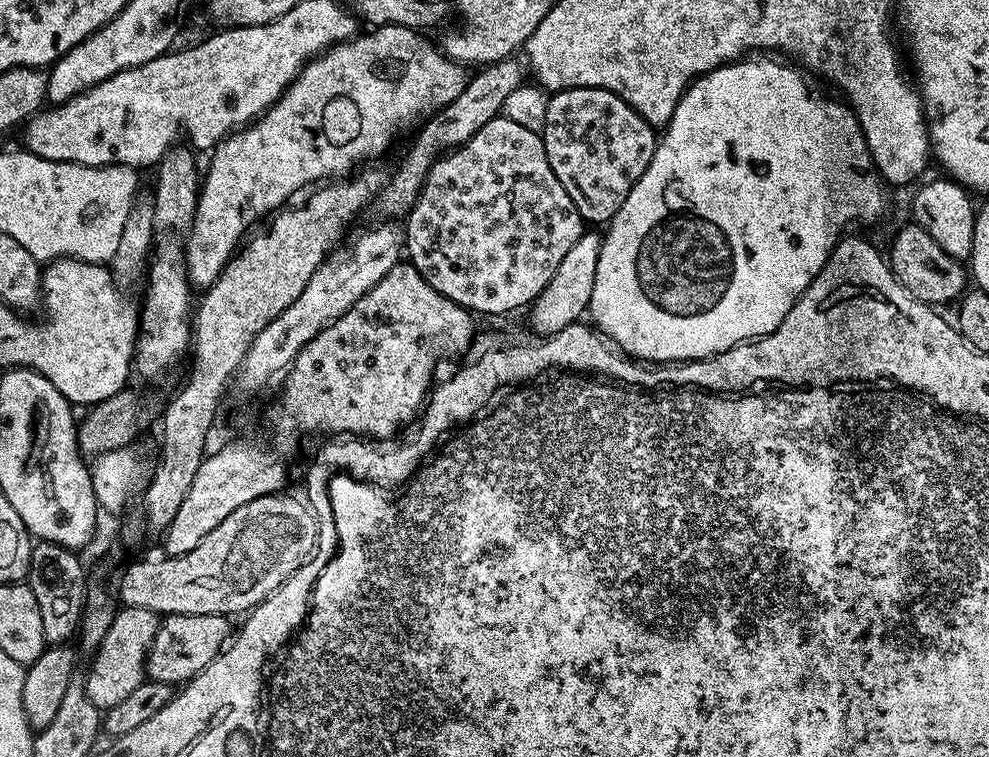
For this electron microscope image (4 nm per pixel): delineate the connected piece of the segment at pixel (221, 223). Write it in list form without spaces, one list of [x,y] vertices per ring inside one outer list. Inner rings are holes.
[[[382,24],[373,27],[371,32],[372,36],[357,34],[351,40],[341,40],[327,52],[321,52],[315,60],[309,60],[263,116],[224,137],[211,149],[212,161],[208,164],[208,173],[203,173],[196,212],[182,244],[187,279],[196,288],[198,286],[197,289],[212,285],[246,233],[285,207],[293,199],[292,192],[307,189],[317,182],[347,177],[357,166],[371,161],[368,160],[371,156],[386,151],[392,139],[403,128],[411,126],[415,116],[427,118],[433,115],[458,98],[464,89],[466,76],[460,73],[463,72],[461,65],[445,58],[441,49],[437,45],[435,48],[424,37],[427,35],[397,24]],[[412,63],[417,64],[416,69],[412,69]]]

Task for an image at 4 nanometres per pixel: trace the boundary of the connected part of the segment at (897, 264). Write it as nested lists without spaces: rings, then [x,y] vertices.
[[[909,222],[892,240],[892,256],[890,255],[892,273],[908,293],[918,298],[924,304],[941,306],[959,301],[966,291],[966,268],[961,261],[955,260],[926,230],[915,222]]]

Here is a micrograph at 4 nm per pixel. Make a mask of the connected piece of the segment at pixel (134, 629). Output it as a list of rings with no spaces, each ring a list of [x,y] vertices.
[[[124,606],[117,611],[103,644],[95,653],[96,669],[88,680],[87,691],[97,709],[107,710],[118,706],[118,702],[130,698],[130,694],[134,694],[134,690],[144,683],[148,648],[154,642],[157,627],[157,613],[150,610]]]

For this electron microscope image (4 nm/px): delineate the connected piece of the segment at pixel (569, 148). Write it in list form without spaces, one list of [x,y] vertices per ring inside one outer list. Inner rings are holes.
[[[566,88],[563,92],[555,93],[555,95],[549,99],[546,118],[544,119],[544,127],[542,129],[547,161],[550,162],[550,168],[554,171],[555,177],[562,182],[562,186],[566,187],[566,192],[570,194],[570,198],[574,202],[577,210],[579,210],[580,216],[583,217],[587,223],[609,223],[612,217],[615,216],[617,210],[624,204],[626,197],[629,196],[630,190],[636,185],[638,178],[645,173],[645,170],[649,168],[649,164],[653,160],[654,136],[652,140],[652,132],[654,132],[653,125],[649,124],[647,120],[634,111],[624,99],[605,88]]]

